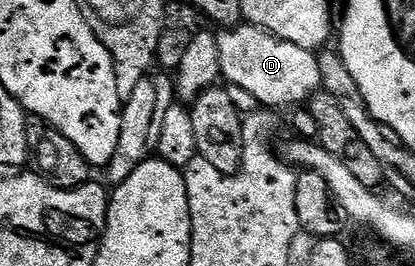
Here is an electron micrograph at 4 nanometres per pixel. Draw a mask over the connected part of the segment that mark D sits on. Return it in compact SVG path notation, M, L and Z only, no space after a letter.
M246 22L220 31L217 37L222 79L227 79L226 83L232 89L240 88L245 95L264 104L267 107L264 109L290 109L302 105L320 91L319 57L312 49L293 46L293 42L285 42L271 32L266 32L264 28L256 28Z

